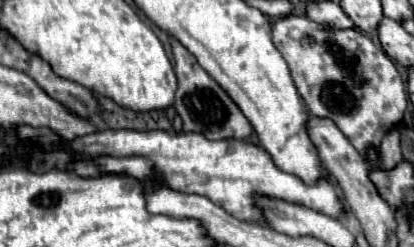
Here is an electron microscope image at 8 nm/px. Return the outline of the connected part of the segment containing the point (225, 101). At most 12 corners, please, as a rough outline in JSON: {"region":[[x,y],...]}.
{"region":[[171,40],[175,108],[185,132],[245,140],[229,94]]}

